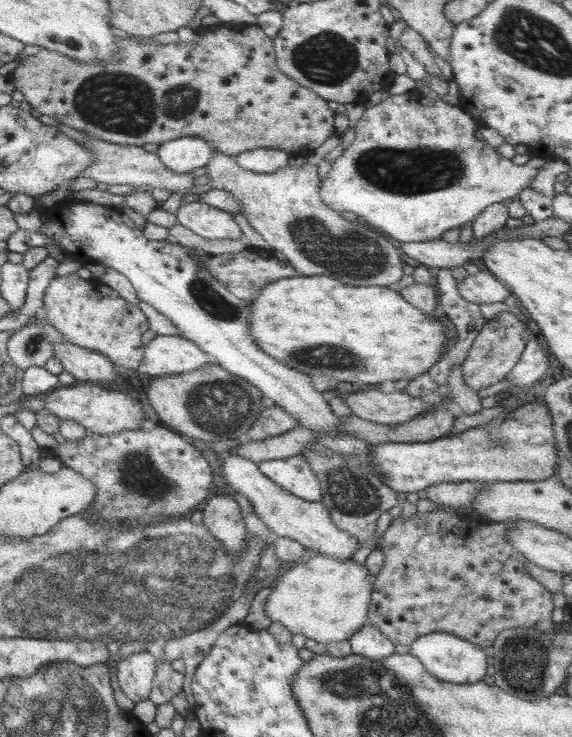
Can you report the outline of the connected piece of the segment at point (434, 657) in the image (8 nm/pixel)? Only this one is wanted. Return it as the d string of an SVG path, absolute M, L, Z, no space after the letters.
M434 631L425 635L420 635L411 645L412 653L432 676L440 681L450 682L452 684L474 684L482 681L486 676L486 669L490 665L490 659L475 644L464 640L459 636Z

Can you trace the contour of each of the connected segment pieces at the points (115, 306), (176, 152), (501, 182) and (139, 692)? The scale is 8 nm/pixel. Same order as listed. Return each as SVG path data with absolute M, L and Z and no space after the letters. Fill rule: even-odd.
M77 273L55 276L45 292L41 314L66 341L70 341L78 347L104 354L104 357L108 358L110 364L114 364L115 367L122 367L122 370L132 369L136 372L144 360L145 348L142 344L142 335L150 329L148 319L139 306L129 304L117 292L111 292L100 279L82 279Z
M185 136L162 143L156 154L168 170L182 174L207 166L215 151L204 139Z
M418 89L408 90L405 94L390 95L389 98L366 109L364 115L355 126L355 139L348 149L344 150L332 165L325 179L321 180L319 193L321 199L337 213L354 212L358 218L362 218L362 224L368 224L370 228L380 231L389 239L398 244L400 242L424 242L441 238L441 236L451 228L463 227L466 224L472 224L473 220L490 204L508 203L515 199L522 190L524 190L541 168L545 167L545 160L542 157L533 157L526 164L515 164L512 159L502 157L493 146L490 146L484 139L476 138L478 123L474 117L470 116L464 109L457 105L450 105L442 99L433 100L426 98Z
M147 650L119 658L116 676L123 693L135 704L148 700L158 661Z

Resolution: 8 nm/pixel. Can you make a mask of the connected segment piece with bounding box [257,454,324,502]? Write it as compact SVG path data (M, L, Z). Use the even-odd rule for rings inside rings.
M300 454L285 459L266 459L257 465L264 476L294 496L312 502L324 500L318 477L312 472L305 456Z

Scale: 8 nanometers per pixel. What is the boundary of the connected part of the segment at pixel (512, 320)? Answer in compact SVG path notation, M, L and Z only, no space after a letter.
M500 312L492 320L485 322L461 365L465 383L478 391L502 381L520 360L530 333L534 332L533 327L526 326L510 312Z

